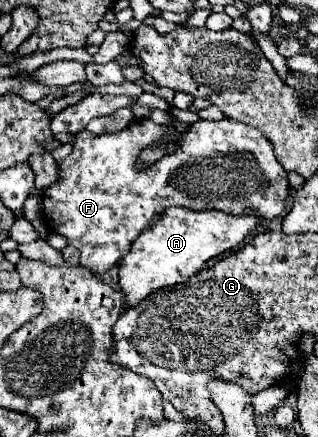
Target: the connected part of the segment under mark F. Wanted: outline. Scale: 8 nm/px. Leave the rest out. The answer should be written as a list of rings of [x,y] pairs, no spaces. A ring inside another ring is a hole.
[[[149,118],[133,120],[127,128],[113,134],[91,134],[87,130],[79,132],[73,142],[73,152],[57,162],[59,180],[41,192],[41,212],[49,230],[67,238],[69,246],[75,246],[81,252],[81,266],[93,274],[103,274],[113,268],[121,256],[129,250],[129,244],[145,230],[145,220],[151,220],[159,214],[159,206],[183,206],[189,210],[221,210],[225,214],[241,216],[253,214],[261,220],[271,220],[279,216],[287,200],[287,174],[277,164],[269,140],[257,128],[233,120],[205,122],[199,120],[189,126],[187,132],[175,136],[177,150],[165,154],[147,170],[137,170],[135,162],[141,150],[155,146],[167,134],[165,126],[155,124]]]

